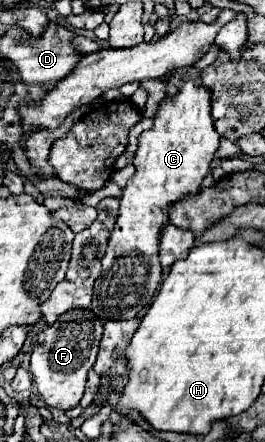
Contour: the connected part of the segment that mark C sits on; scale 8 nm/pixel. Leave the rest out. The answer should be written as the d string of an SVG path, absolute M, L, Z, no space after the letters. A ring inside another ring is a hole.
M186 80L176 96L166 96L156 110L154 126L142 132L134 154L136 174L128 180L120 198L120 214L110 234L102 258L102 276L90 310L102 320L130 320L140 316L152 302L162 282L158 260L158 234L168 222L168 204L200 190L202 178L210 172L210 162L218 150L220 136L212 122L210 90L194 80Z

